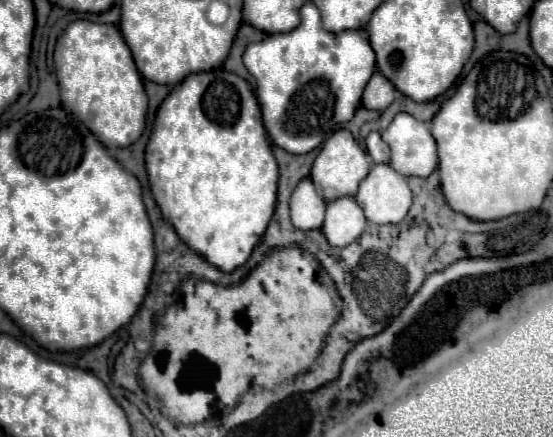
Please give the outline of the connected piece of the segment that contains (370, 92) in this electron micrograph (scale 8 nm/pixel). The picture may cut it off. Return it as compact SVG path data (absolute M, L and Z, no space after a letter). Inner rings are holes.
M375 72L373 78L365 86L363 106L367 110L379 110L379 112L383 112L393 100L395 100L395 88L393 88L393 84L381 72Z

